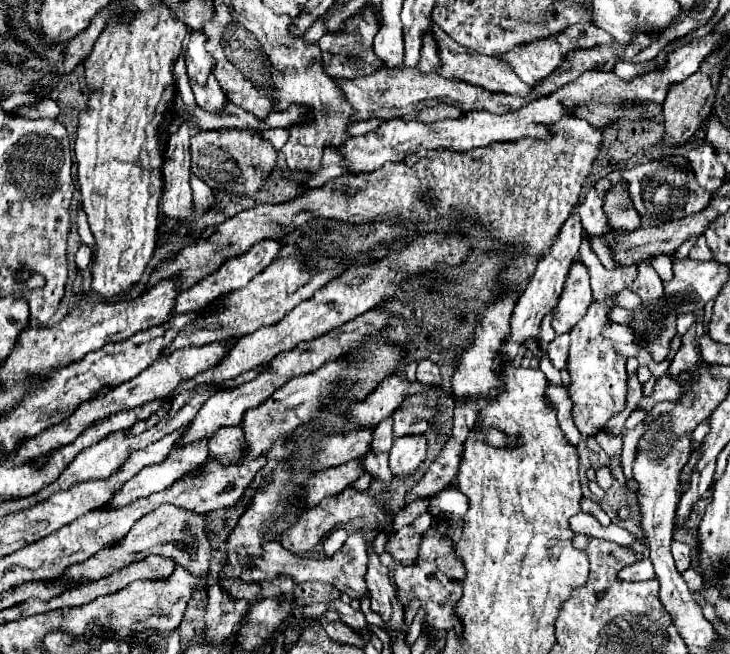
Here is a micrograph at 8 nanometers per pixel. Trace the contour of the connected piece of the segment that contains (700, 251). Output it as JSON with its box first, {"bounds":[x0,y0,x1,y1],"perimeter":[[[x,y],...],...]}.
{"bounds":[689,236,711,262],"perimeter":[[[699,236],[695,248],[691,248],[689,258],[695,260],[695,262],[707,262],[707,260],[711,260],[711,252],[709,252],[709,246],[705,244],[705,238],[703,236]]]}

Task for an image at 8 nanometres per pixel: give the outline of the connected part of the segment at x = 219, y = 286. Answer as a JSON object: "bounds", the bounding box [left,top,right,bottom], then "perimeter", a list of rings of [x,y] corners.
{"bounds":[175,240,283,314],"perimeter":[[[265,240],[265,242],[255,244],[255,246],[253,246],[249,252],[245,252],[243,256],[235,256],[233,260],[227,260],[217,272],[209,274],[205,280],[197,282],[193,288],[183,290],[183,292],[177,296],[175,314],[177,314],[177,312],[191,312],[193,308],[205,308],[205,306],[213,304],[213,300],[219,300],[219,298],[223,298],[223,296],[227,296],[227,294],[231,294],[231,292],[235,292],[235,290],[241,290],[243,286],[249,284],[249,280],[251,280],[255,274],[263,272],[263,270],[279,256],[281,246],[283,246],[281,240]]]}

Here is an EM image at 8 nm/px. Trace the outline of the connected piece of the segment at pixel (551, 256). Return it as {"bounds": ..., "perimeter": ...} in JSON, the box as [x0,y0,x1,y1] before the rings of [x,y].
{"bounds":[493,213,583,372],"perimeter":[[[577,213],[570,215],[562,226],[551,250],[540,259],[531,282],[527,284],[523,296],[517,300],[517,304],[513,308],[513,314],[511,314],[511,332],[505,338],[505,344],[501,344],[501,350],[499,350],[497,360],[493,364],[495,372],[501,372],[505,368],[505,364],[509,364],[517,356],[517,350],[519,350],[519,346],[525,340],[531,338],[531,340],[539,342],[541,320],[557,306],[557,300],[559,300],[559,296],[563,292],[563,284],[565,284],[565,278],[567,278],[569,272],[569,266],[573,264],[574,259],[578,256],[582,232],[583,228],[579,215]]]}

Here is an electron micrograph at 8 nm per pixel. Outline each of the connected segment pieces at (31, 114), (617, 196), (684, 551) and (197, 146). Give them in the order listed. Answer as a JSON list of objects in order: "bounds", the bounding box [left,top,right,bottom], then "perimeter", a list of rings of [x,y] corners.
[{"bounds":[23,98,59,118],"perimeter":[[[43,98],[37,106],[33,106],[31,110],[27,108],[25,112],[23,112],[23,116],[27,116],[27,118],[57,118],[59,116],[59,106],[51,100],[51,98]]]},{"bounds":[605,188,641,230],"perimeter":[[[617,188],[617,192],[609,192],[609,196],[605,196],[605,212],[609,214],[609,224],[615,230],[637,230],[641,226],[641,216],[633,212],[627,188]]]},{"bounds":[671,542,691,572],"perimeter":[[[673,542],[671,544],[671,554],[675,558],[677,572],[685,572],[691,566],[691,548],[683,542]]]},{"bounds":[191,128,277,194],"perimeter":[[[219,128],[211,132],[199,132],[191,138],[191,172],[201,178],[215,192],[255,194],[263,178],[277,162],[277,150],[259,132],[239,128]]]}]

